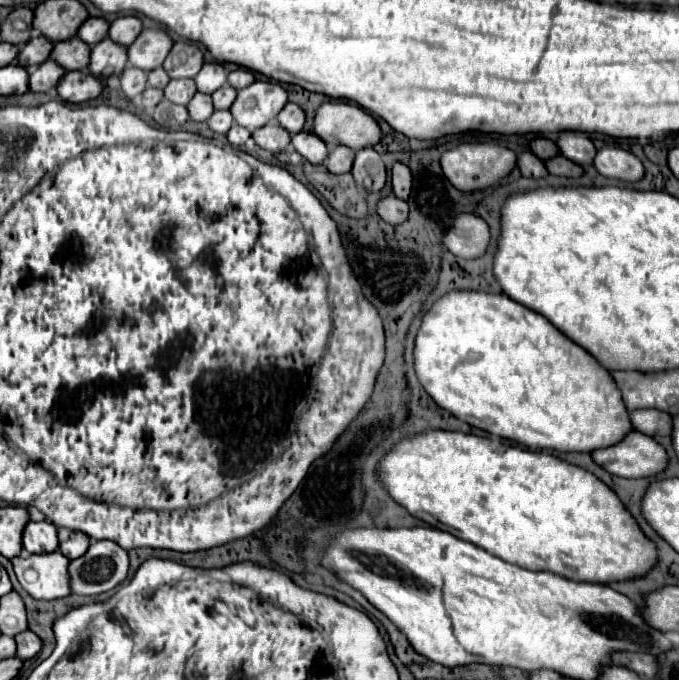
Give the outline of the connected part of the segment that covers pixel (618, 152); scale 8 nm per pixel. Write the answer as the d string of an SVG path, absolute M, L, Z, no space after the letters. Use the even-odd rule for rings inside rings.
M618 146L602 148L594 158L594 166L602 176L622 182L638 182L644 178L642 162L632 152Z

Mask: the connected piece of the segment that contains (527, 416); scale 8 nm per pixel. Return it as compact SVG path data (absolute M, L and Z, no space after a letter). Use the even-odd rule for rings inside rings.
M450 292L436 300L436 304L426 312L422 326L416 334L416 348L414 348L414 358L416 358L416 374L424 390L434 398L434 402L448 412L452 412L456 418L462 422L476 426L484 432L490 432L494 436L512 440L516 444L522 444L530 450L558 450L558 452L594 452L596 448L608 448L608 444L616 444L616 440L624 438L624 432L634 430L628 416L628 408L620 396L620 390L614 388L616 384L612 382L610 372L598 364L596 358L592 358L582 346L574 344L568 336L564 336L556 326L552 326L544 316L528 310L526 306L510 300L506 294L488 294L488 292Z

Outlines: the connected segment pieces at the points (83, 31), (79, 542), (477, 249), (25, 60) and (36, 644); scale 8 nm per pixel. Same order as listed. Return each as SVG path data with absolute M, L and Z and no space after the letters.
M88 18L80 30L78 36L86 42L86 44L98 44L100 40L104 40L108 36L108 22L104 18Z
M72 532L70 538L60 544L60 552L62 552L66 558L70 558L70 560L80 558L80 556L86 554L86 550L88 550L88 540L90 540L90 538L88 538L84 532Z
M460 214L460 216L456 216L452 230L444 236L444 244L446 244L446 248L454 256L460 256L460 258L480 258L486 252L488 244L490 244L490 226L480 216Z
M34 36L28 44L22 46L20 56L18 56L18 64L24 66L24 68L28 68L28 70L34 70L34 68L38 68L44 60L50 58L52 48L54 48L54 44L52 44L48 38L44 38L44 36Z
M30 630L16 634L16 644L18 644L18 652L16 654L22 660L28 660L28 658L36 656L40 652L40 648L42 648L42 640L36 634L32 634Z

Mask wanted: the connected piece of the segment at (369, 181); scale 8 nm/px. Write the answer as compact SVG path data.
M374 148L358 150L352 176L366 192L380 192L386 184L386 168L380 154Z

